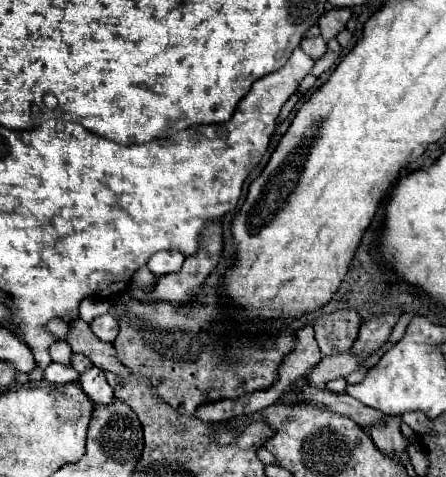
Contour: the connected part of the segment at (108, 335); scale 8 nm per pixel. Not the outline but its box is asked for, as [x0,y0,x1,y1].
[91,314,119,342]

